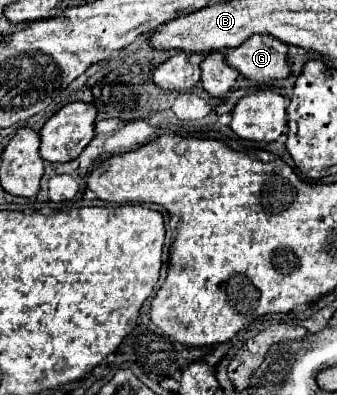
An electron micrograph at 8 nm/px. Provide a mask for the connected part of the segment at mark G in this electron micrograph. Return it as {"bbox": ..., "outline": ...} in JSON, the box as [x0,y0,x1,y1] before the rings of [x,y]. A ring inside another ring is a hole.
{"bbox":[224,35,290,83],"outline":[[[252,35],[240,47],[228,49],[224,59],[228,65],[236,67],[236,71],[242,73],[246,79],[254,83],[266,83],[290,75],[286,51],[288,45],[274,37]]]}

